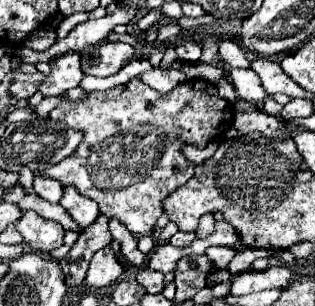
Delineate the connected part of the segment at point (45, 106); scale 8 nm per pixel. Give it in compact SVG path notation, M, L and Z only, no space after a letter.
M44 97L36 107L32 107L32 111L36 113L37 118L46 119L50 113L52 107L56 107L62 99L60 97Z

